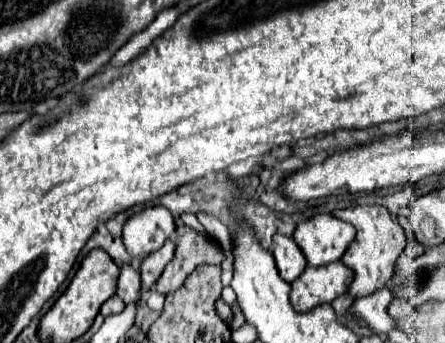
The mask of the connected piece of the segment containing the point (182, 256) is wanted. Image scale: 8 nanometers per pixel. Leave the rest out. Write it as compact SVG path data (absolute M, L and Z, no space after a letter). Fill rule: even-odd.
M185 224L177 226L177 234L179 234L179 242L177 242L175 258L167 264L167 268L163 270L163 274L155 284L155 290L163 296L181 288L181 284L193 272L195 266L221 264L221 260L225 258L217 240L211 242L211 238L199 236Z

